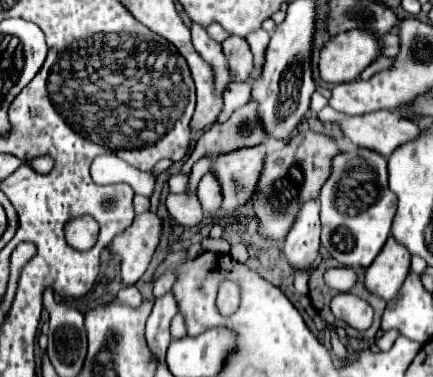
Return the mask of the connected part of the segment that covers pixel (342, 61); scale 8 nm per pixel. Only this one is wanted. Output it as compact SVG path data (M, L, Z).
M364 30L342 32L324 42L318 60L320 78L328 84L356 80L358 74L378 58L382 44L378 36Z

